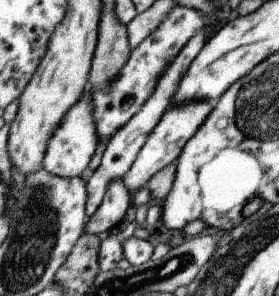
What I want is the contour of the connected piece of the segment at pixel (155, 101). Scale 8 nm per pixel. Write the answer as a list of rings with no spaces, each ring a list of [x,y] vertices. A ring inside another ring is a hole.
[[[200,30],[200,34],[196,34],[194,38],[184,47],[182,53],[176,57],[175,62],[172,62],[172,66],[168,68],[167,72],[164,73],[163,78],[160,78],[159,86],[156,89],[155,94],[152,94],[152,98],[144,104],[143,109],[126,126],[118,130],[118,133],[111,138],[107,144],[106,151],[103,153],[101,162],[96,168],[95,173],[89,178],[88,181],[88,202],[87,202],[87,218],[92,218],[99,211],[100,205],[106,196],[106,190],[108,186],[116,180],[116,178],[123,178],[123,176],[132,168],[134,162],[138,158],[142,147],[146,144],[146,140],[152,131],[158,126],[160,120],[168,109],[174,103],[174,96],[180,88],[180,82],[184,78],[184,74],[190,70],[192,62],[198,58],[198,54],[202,52],[202,48],[206,42],[206,30]]]

